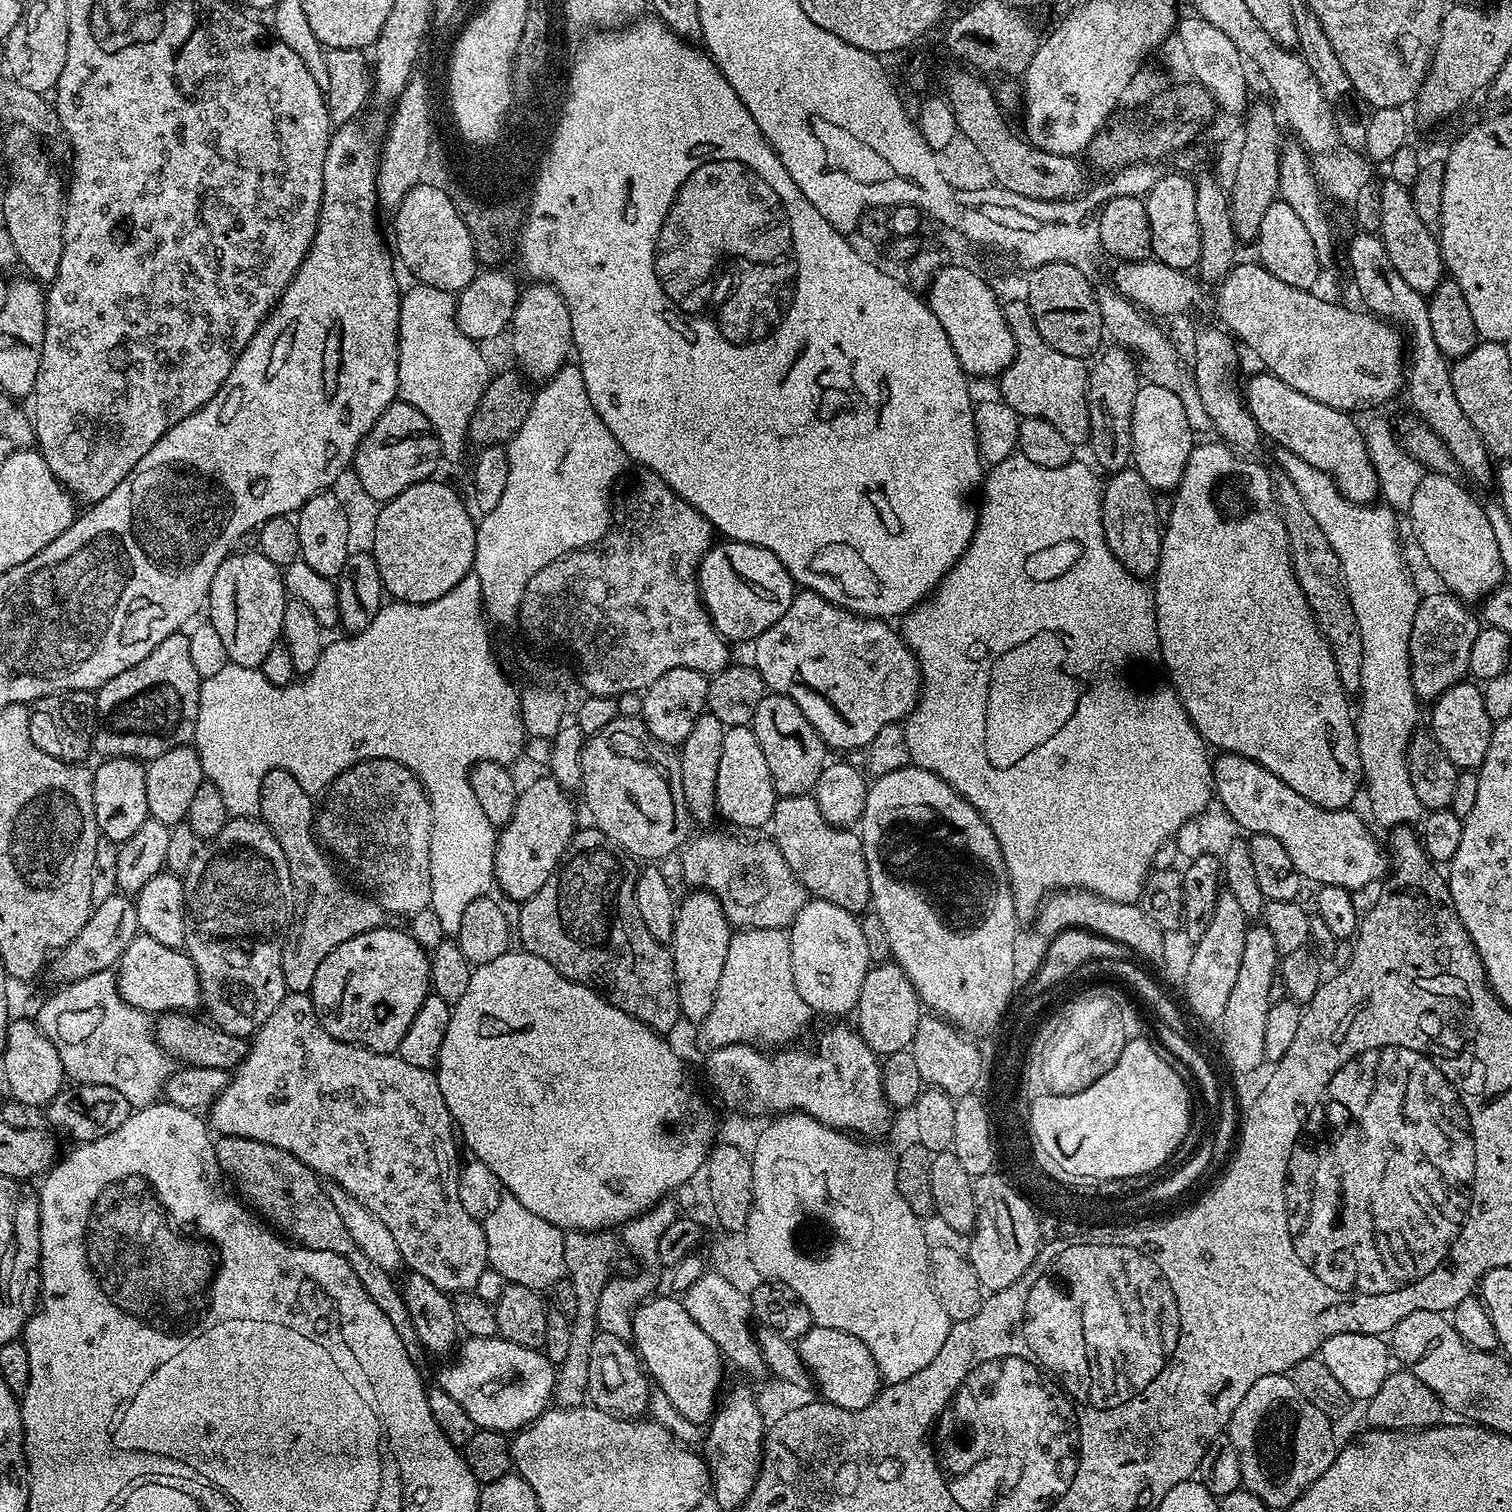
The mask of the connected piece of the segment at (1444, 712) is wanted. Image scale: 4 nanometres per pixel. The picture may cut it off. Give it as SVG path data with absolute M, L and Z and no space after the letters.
M1461 682L1450 690L1446 690L1431 705L1432 736L1442 746L1446 758L1458 770L1476 770L1486 758L1486 750L1490 750L1490 738L1494 722L1490 714L1486 714L1483 691L1475 683Z

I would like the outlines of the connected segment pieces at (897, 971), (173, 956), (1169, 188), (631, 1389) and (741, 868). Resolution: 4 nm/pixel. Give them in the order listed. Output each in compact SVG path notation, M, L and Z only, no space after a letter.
M894 962L869 967L862 982L854 1019L856 1029L864 1042L879 1056L887 1056L907 1049L922 1015L922 1005L917 998L910 978Z
M137 934L134 942L126 946L119 964L116 965L116 985L121 997L130 1006L149 1014L163 1014L166 1012L191 1013L192 1008L199 1009L202 1004L200 979L196 967L187 951L170 946L162 946L154 938Z
M1165 171L1143 197L1143 202L1150 218L1153 257L1171 268L1195 269L1202 250L1202 238L1198 234L1195 179L1180 172Z
M597 1331L590 1351L590 1370L587 1399L597 1408L603 1408L614 1416L625 1418L640 1418L648 1412L648 1397L650 1395L650 1377L640 1363L639 1355L629 1341L619 1340L614 1334Z
M700 836L694 840L683 849L684 861L680 868L684 871L684 880L692 884L688 886L693 889L707 889L714 893L733 929L787 929L794 922L798 910L802 910L802 906L810 899L810 894L797 880L790 866L786 866L786 858L782 858L778 846L771 839Z

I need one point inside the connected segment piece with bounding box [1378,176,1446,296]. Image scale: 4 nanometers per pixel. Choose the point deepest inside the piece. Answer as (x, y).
(1415, 252)

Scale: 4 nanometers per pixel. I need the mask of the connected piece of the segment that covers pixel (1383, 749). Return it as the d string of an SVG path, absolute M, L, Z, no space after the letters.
M1280 450L1275 454L1277 462L1280 463L1279 471L1285 472L1294 482L1294 490L1298 490L1302 506L1314 517L1314 522L1318 522L1322 534L1326 534L1326 542L1330 542L1334 554L1338 554L1346 590L1350 594L1350 606L1354 606L1354 618L1358 618L1358 630L1362 634L1362 682L1358 693L1360 712L1358 708L1354 723L1362 784L1366 792L1368 788L1368 808L1372 811L1373 818L1385 830L1415 825L1421 819L1422 805L1417 792L1414 791L1414 782L1410 782L1408 743L1417 731L1416 719L1420 716L1421 705L1412 688L1410 638L1414 614L1420 605L1422 592L1416 589L1416 584L1400 557L1400 540L1396 537L1397 513L1388 506L1376 508L1377 506L1350 502L1338 490L1336 481L1331 480L1322 470L1315 470L1314 466L1310 466L1310 462L1302 462L1302 458L1292 452Z

